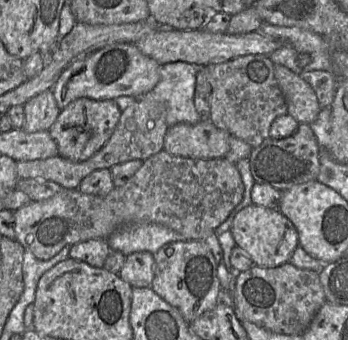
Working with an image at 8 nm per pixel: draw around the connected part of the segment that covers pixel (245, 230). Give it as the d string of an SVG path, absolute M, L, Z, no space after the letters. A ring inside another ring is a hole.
M251 204L239 211L229 229L235 246L251 259L254 266L274 268L289 262L298 244L298 233L292 222L277 209Z

